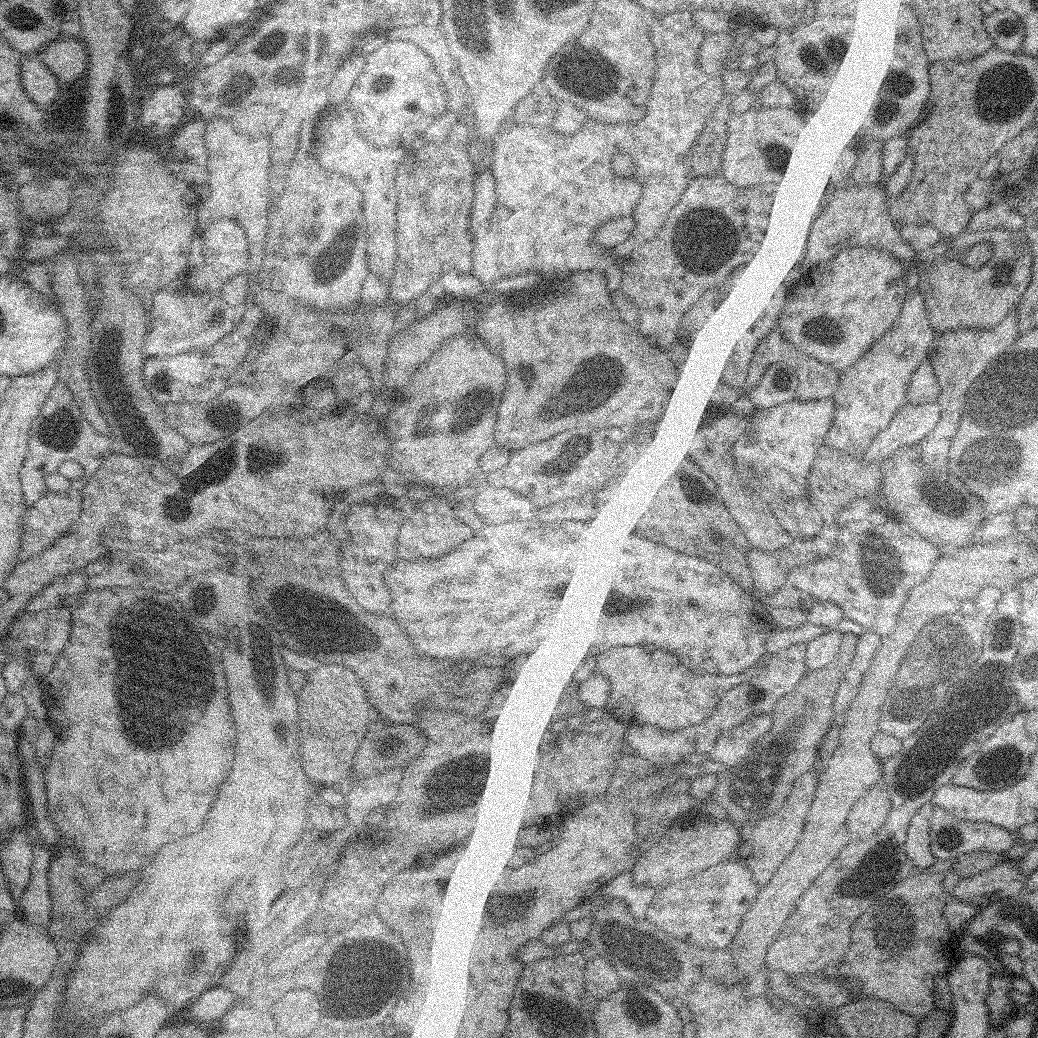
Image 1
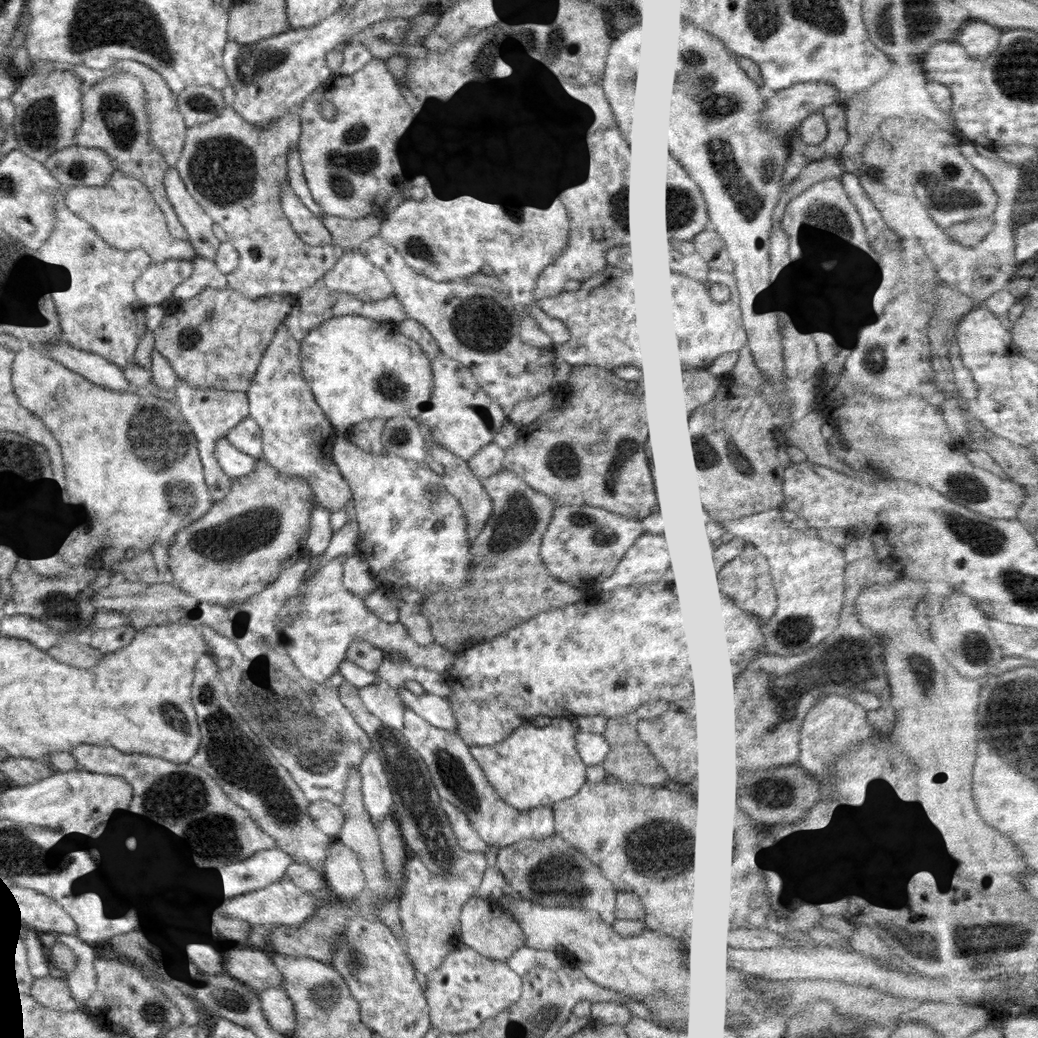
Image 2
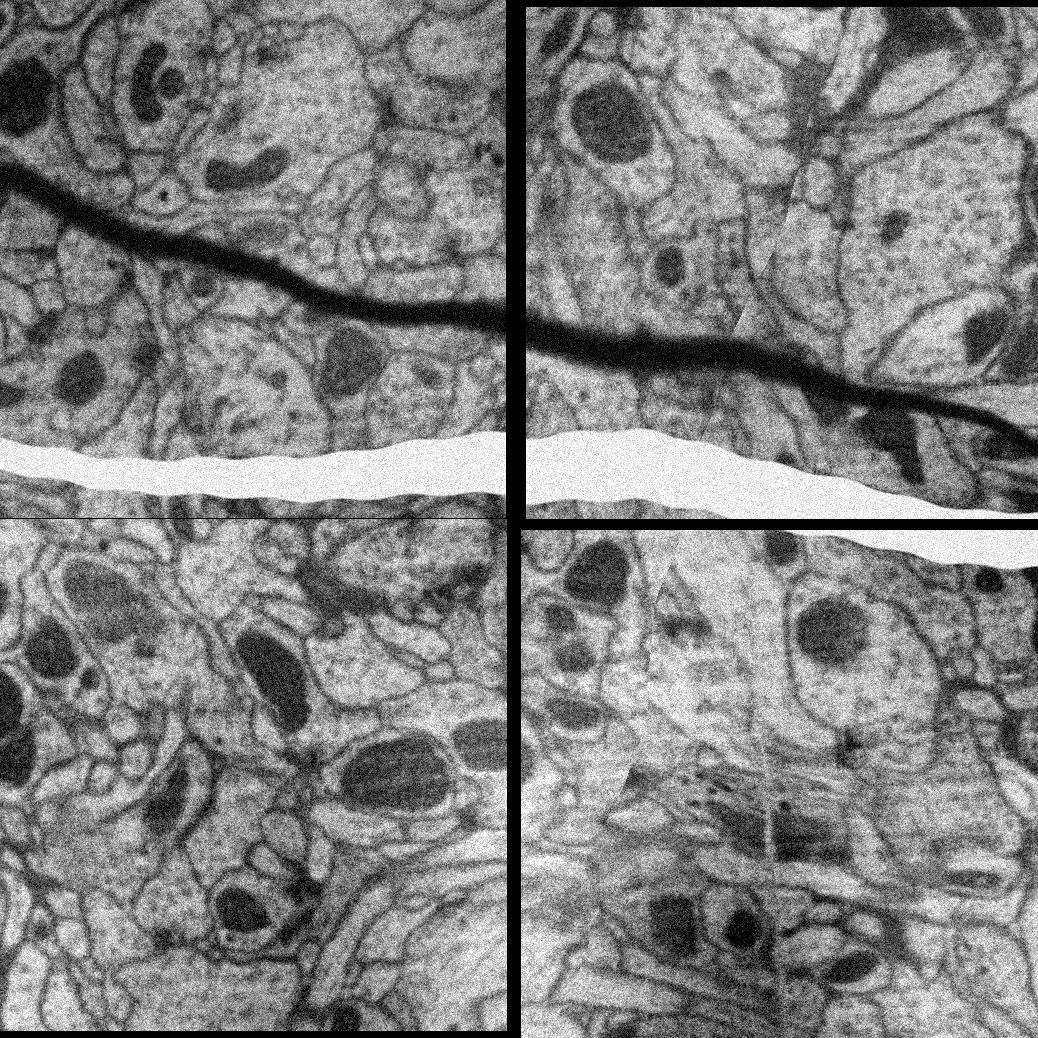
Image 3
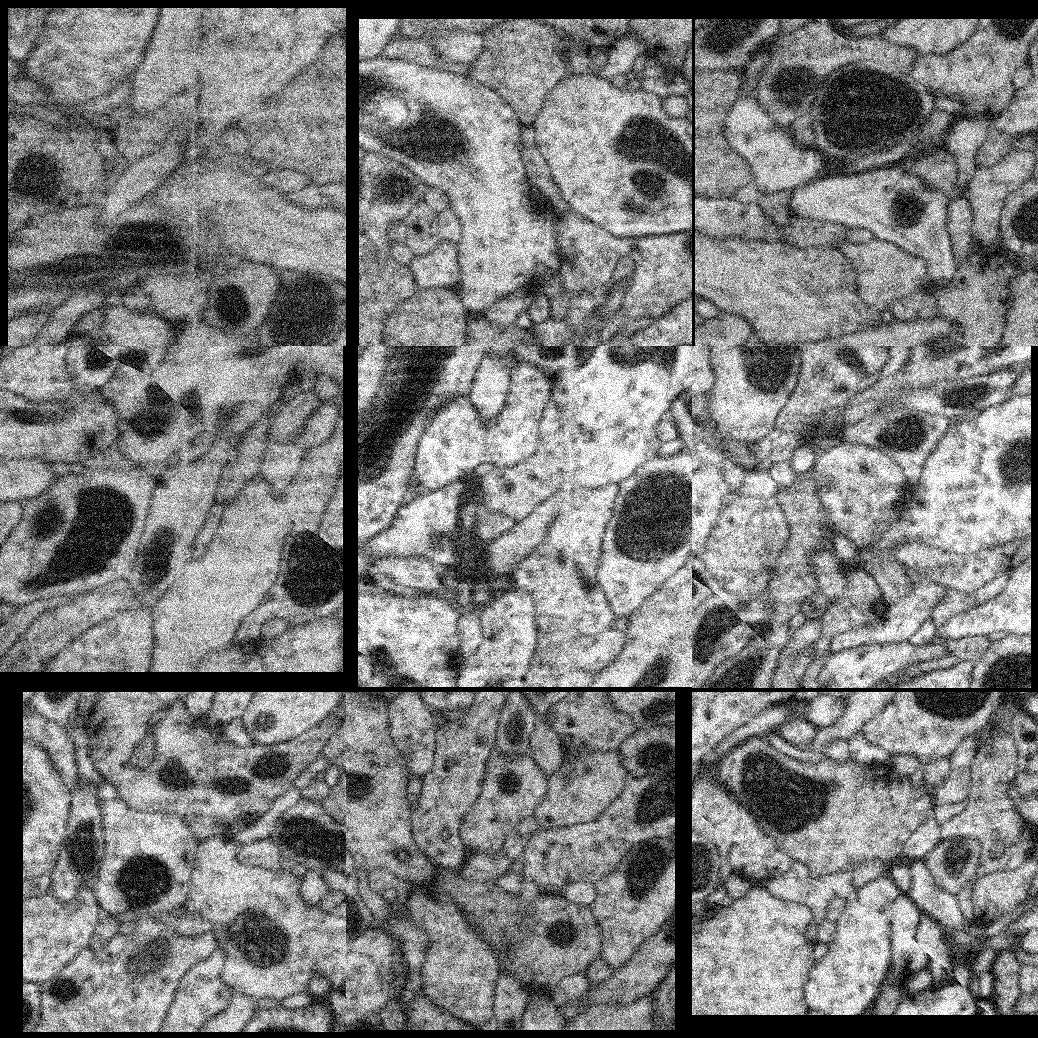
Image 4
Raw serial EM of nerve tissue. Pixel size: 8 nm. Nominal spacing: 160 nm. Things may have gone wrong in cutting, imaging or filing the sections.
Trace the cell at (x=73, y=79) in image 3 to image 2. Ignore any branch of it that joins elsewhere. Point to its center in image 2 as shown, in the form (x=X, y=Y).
(x=310, y=229)

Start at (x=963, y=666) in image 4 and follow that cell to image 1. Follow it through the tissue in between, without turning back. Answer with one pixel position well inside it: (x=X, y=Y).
(x=649, y=687)

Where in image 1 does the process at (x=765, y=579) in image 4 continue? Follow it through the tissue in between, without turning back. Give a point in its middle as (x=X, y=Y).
(x=426, y=536)

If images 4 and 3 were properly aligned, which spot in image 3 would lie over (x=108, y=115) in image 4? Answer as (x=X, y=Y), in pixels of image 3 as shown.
(x=846, y=733)

